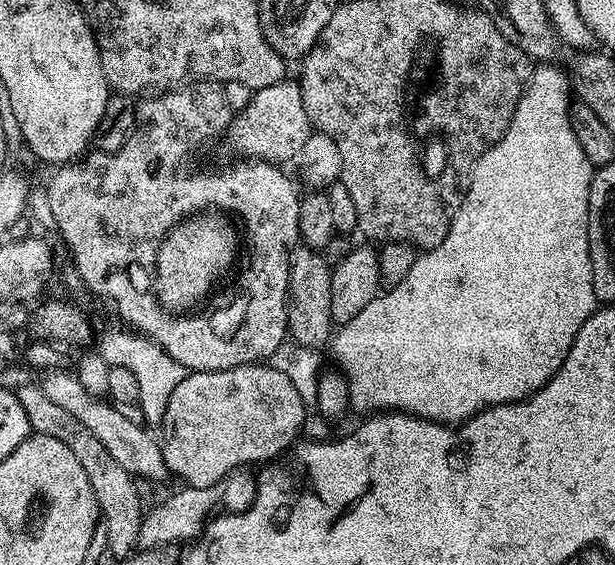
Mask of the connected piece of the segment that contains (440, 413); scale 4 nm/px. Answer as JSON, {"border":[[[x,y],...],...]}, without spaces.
{"border":[[[556,63],[537,64],[533,68],[528,86],[524,88],[522,99],[518,99],[518,107],[509,119],[502,139],[498,139],[496,144],[476,158],[471,166],[472,178],[466,181],[460,206],[453,215],[446,239],[442,239],[442,243],[438,243],[433,249],[423,250],[400,283],[370,299],[370,303],[366,303],[366,307],[362,307],[362,311],[358,311],[354,319],[350,319],[350,323],[335,330],[330,350],[336,356],[335,364],[339,372],[348,380],[348,399],[353,410],[412,413],[416,417],[425,417],[428,421],[455,427],[462,421],[469,421],[483,409],[489,409],[491,405],[523,401],[531,393],[539,391],[555,375],[558,367],[562,367],[578,331],[582,331],[582,323],[586,323],[586,319],[590,319],[590,315],[598,308],[588,246],[588,200],[594,166],[572,130],[568,100],[572,101],[573,97],[574,89],[565,70],[563,73]]]}

